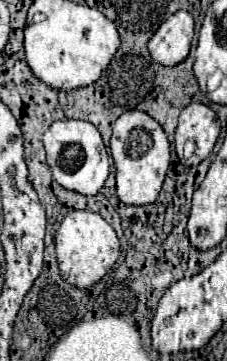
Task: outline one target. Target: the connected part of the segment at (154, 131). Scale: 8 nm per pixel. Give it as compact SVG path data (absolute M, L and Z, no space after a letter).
M129 110L123 112L115 122L113 122L113 134L111 134L111 156L115 162L115 172L117 172L117 196L125 204L141 206L141 204L151 204L157 200L167 168L171 164L169 160L169 140L147 112L137 112Z

